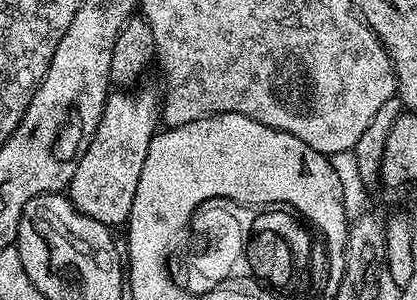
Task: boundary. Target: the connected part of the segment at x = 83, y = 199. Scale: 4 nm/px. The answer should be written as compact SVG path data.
M141 89L110 93L91 144L83 152L67 187L67 197L79 213L110 228L117 228L120 222L128 223L135 188L139 188L139 172L143 172L147 148L159 130L158 95Z

